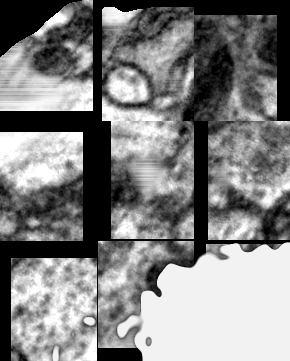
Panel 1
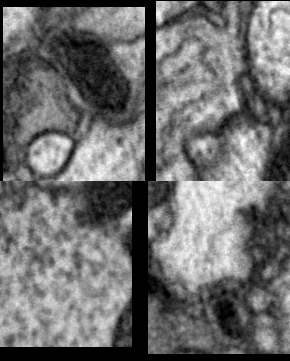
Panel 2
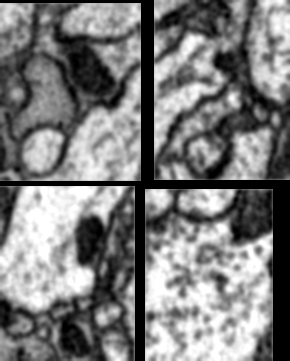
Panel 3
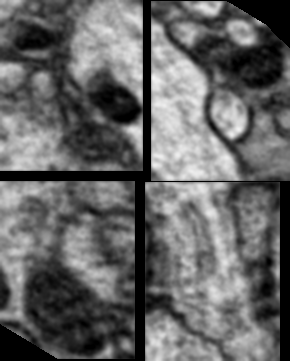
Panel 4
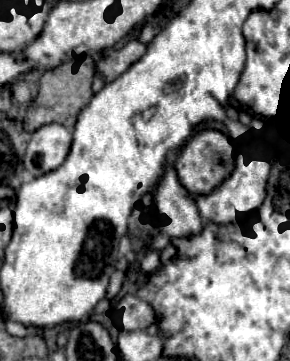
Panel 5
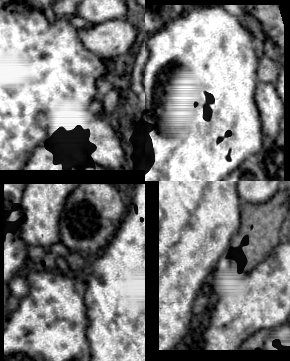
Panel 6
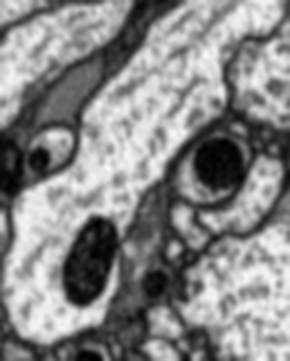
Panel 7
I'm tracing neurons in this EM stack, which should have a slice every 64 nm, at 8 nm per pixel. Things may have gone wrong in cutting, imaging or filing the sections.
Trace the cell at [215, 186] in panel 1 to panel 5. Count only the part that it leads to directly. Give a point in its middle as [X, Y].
[208, 158]

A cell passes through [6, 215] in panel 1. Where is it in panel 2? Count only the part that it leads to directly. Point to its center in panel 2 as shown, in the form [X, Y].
[260, 299]

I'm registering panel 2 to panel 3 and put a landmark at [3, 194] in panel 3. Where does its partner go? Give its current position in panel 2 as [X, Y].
[162, 181]

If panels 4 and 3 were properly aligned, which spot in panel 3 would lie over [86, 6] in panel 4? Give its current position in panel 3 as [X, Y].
[22, 319]

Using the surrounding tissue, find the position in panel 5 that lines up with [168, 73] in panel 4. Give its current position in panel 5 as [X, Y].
[43, 221]

